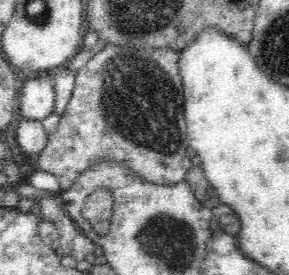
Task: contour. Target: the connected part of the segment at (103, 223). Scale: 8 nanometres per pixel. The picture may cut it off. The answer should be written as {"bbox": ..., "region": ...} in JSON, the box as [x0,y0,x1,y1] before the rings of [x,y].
{"bbox":[80,189,113,235],"region":[[[96,189],[83,203],[80,217],[88,220],[98,235],[104,235],[111,225],[112,208],[113,195],[111,190]]]}

